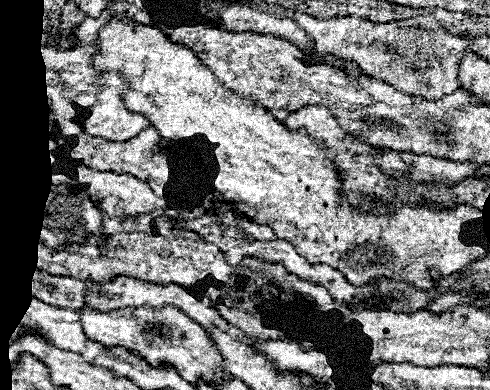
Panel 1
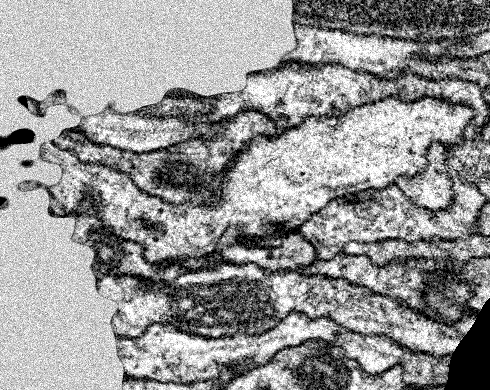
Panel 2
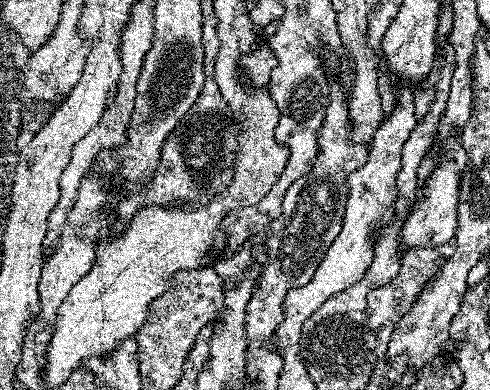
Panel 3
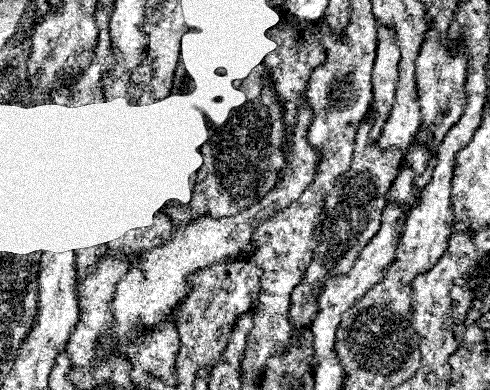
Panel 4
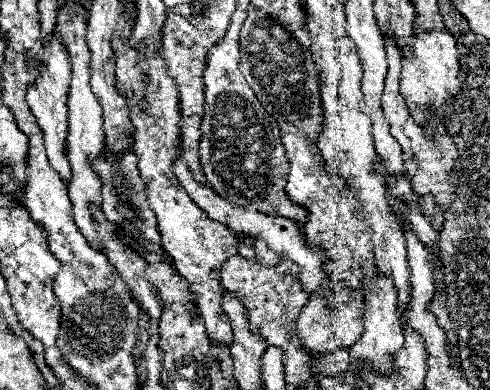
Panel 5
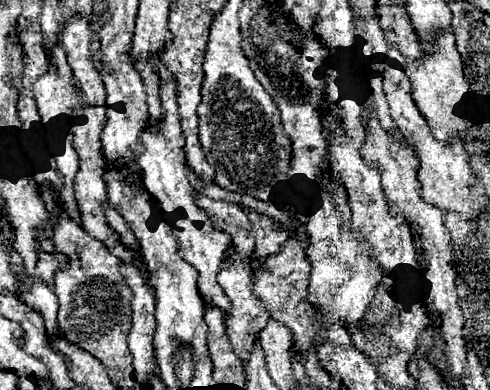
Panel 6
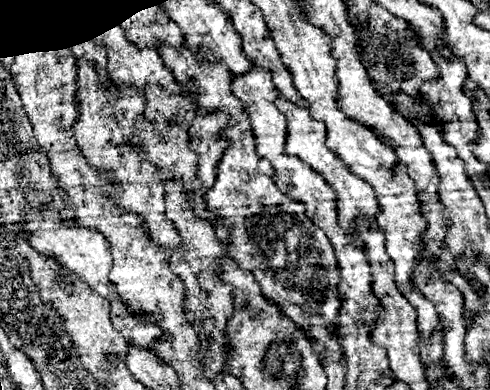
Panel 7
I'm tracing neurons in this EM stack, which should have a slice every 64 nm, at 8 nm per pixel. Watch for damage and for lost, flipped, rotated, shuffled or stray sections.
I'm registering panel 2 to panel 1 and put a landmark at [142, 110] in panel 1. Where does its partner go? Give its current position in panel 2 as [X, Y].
[409, 172]

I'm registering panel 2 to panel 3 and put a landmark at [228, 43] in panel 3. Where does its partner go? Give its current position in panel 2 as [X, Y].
[78, 165]

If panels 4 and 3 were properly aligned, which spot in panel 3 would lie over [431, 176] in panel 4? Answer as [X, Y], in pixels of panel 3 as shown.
[393, 183]

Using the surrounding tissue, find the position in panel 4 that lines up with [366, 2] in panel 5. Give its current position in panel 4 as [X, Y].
[120, 8]

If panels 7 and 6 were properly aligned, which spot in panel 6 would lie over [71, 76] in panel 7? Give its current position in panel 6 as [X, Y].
[414, 365]

